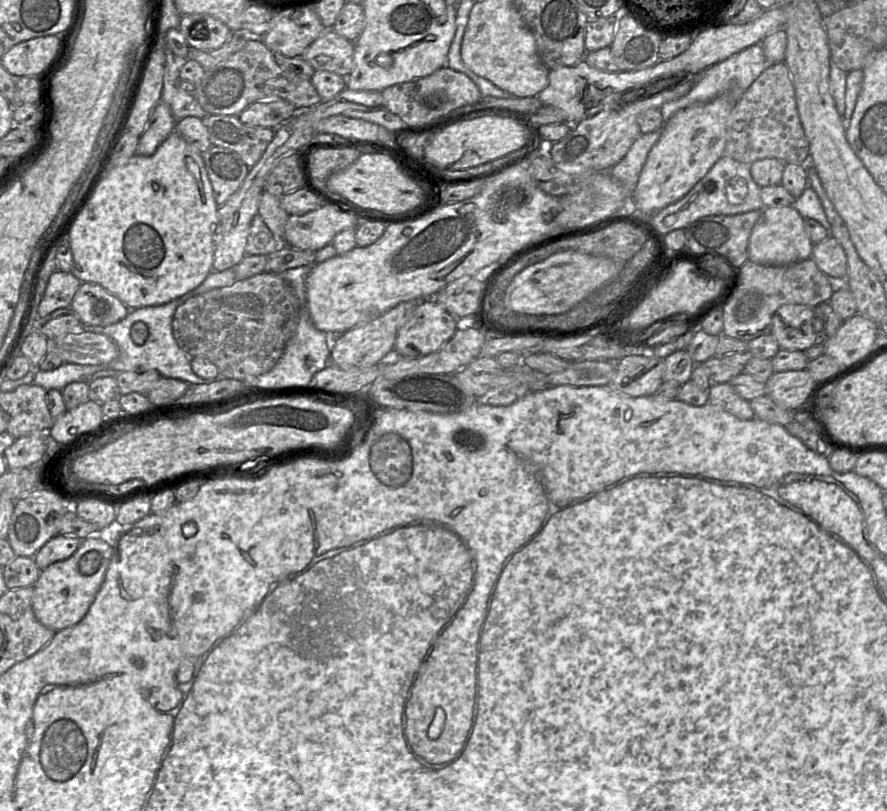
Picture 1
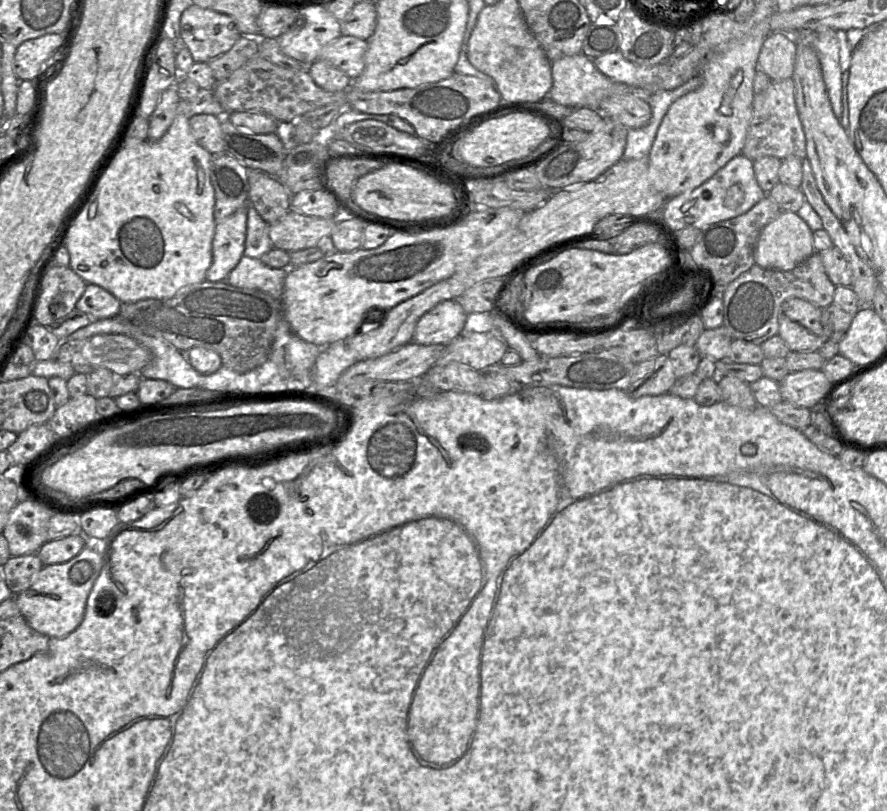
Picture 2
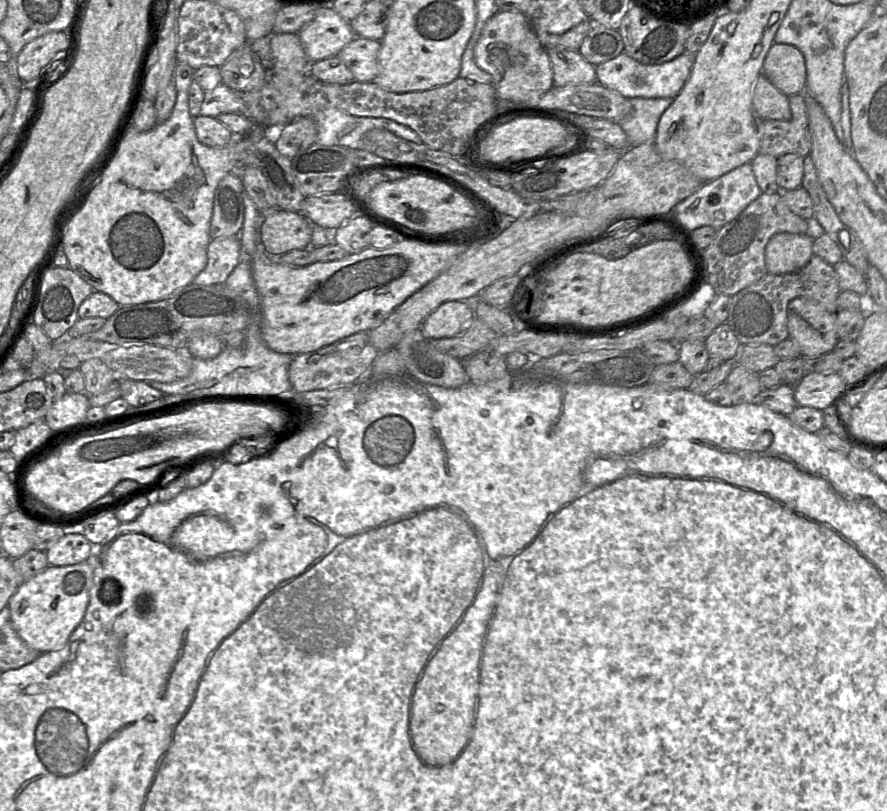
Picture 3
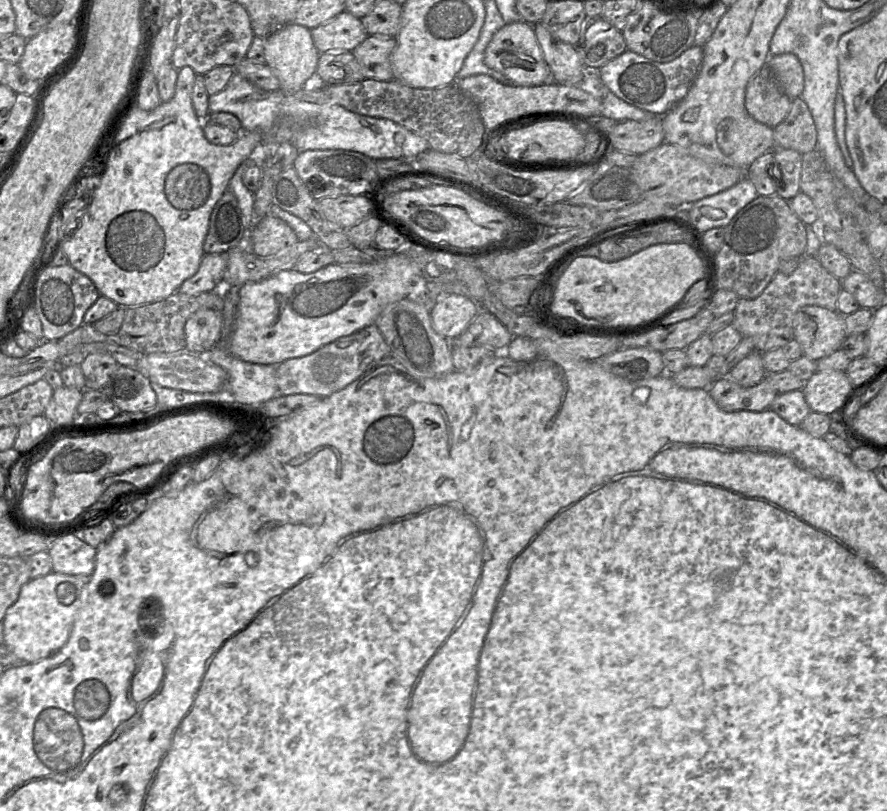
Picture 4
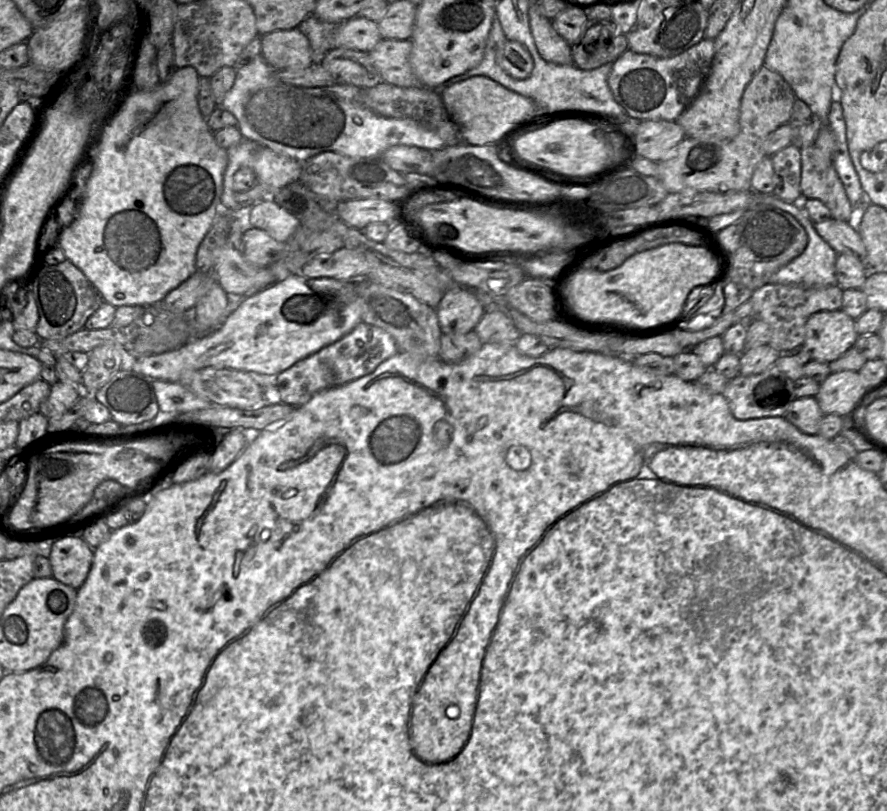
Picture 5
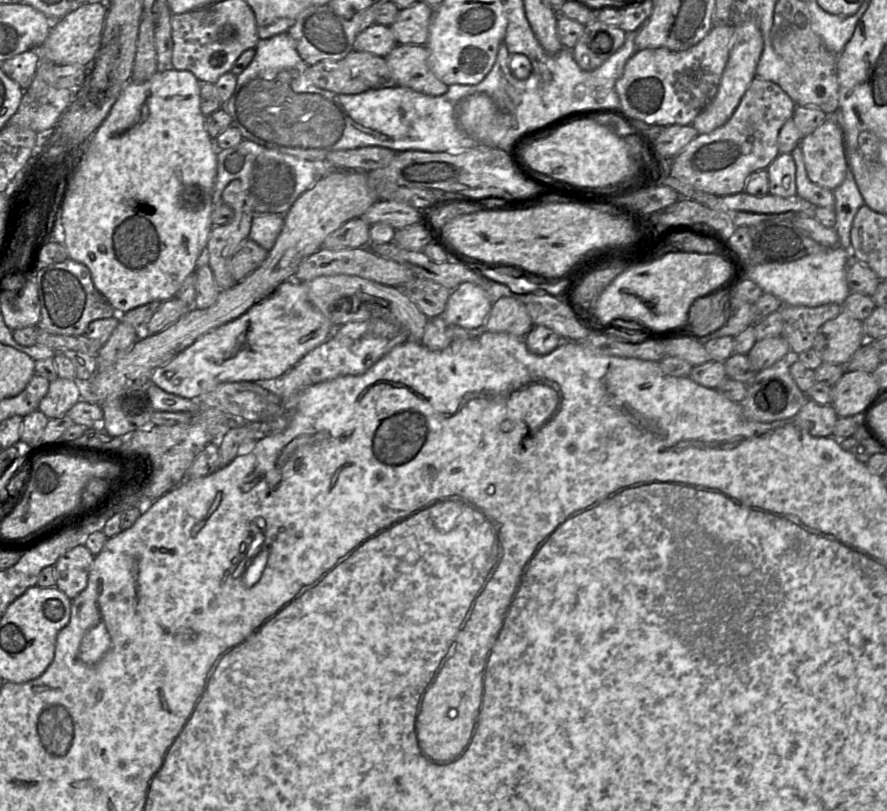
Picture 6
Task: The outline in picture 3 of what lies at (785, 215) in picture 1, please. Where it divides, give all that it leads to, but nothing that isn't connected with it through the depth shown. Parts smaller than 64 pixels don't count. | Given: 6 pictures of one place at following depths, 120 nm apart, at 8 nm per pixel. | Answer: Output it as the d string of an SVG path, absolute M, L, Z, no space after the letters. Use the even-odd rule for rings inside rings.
M789 232L772 236L765 247L767 273L787 274L803 268L814 254L813 240L807 234Z

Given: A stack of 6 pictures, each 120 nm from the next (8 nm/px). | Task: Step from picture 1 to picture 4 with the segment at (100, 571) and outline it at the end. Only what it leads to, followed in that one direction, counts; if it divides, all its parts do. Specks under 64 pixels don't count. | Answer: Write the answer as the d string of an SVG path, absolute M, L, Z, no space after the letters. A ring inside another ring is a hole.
M50 572L31 578L22 586L17 600L7 609L3 619L4 644L21 663L42 660L66 644L83 603L89 577Z

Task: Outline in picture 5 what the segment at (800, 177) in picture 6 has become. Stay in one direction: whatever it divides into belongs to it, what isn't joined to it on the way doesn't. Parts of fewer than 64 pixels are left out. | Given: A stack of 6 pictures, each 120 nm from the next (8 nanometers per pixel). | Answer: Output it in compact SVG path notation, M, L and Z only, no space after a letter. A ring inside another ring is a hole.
M814 146L800 148L800 154L802 197L820 200L827 206L833 219L851 220L853 206L832 160Z

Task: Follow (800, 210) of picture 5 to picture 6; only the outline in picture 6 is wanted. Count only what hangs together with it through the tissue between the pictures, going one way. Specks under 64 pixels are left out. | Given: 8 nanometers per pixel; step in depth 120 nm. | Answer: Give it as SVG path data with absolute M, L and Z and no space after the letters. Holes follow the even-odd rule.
M841 246L827 248L789 262L769 262L751 267L748 279L755 282L764 293L773 294L783 304L817 307L828 303L843 305L851 293L846 280L846 265L852 253Z

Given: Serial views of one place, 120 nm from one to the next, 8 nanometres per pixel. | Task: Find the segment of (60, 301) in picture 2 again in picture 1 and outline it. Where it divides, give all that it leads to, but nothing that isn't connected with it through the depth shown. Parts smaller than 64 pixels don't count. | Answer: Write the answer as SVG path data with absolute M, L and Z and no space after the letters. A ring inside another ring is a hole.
M57 269L53 272L38 308L39 316L45 317L57 309L71 306L81 283L71 271Z

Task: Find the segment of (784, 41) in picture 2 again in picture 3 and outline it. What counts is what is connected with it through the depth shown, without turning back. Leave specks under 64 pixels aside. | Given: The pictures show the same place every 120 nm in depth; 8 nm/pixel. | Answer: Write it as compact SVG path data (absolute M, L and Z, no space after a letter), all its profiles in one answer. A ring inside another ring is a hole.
M773 42L764 59L762 74L787 97L805 91L805 60L793 45Z

